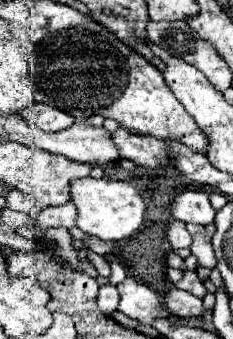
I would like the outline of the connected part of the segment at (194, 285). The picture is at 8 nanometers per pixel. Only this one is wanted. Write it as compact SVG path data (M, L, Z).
M183 272L183 278L179 282L175 282L175 286L183 288L183 290L187 290L191 294L195 294L197 298L205 298L205 294L207 294L205 286L197 278L197 272Z

